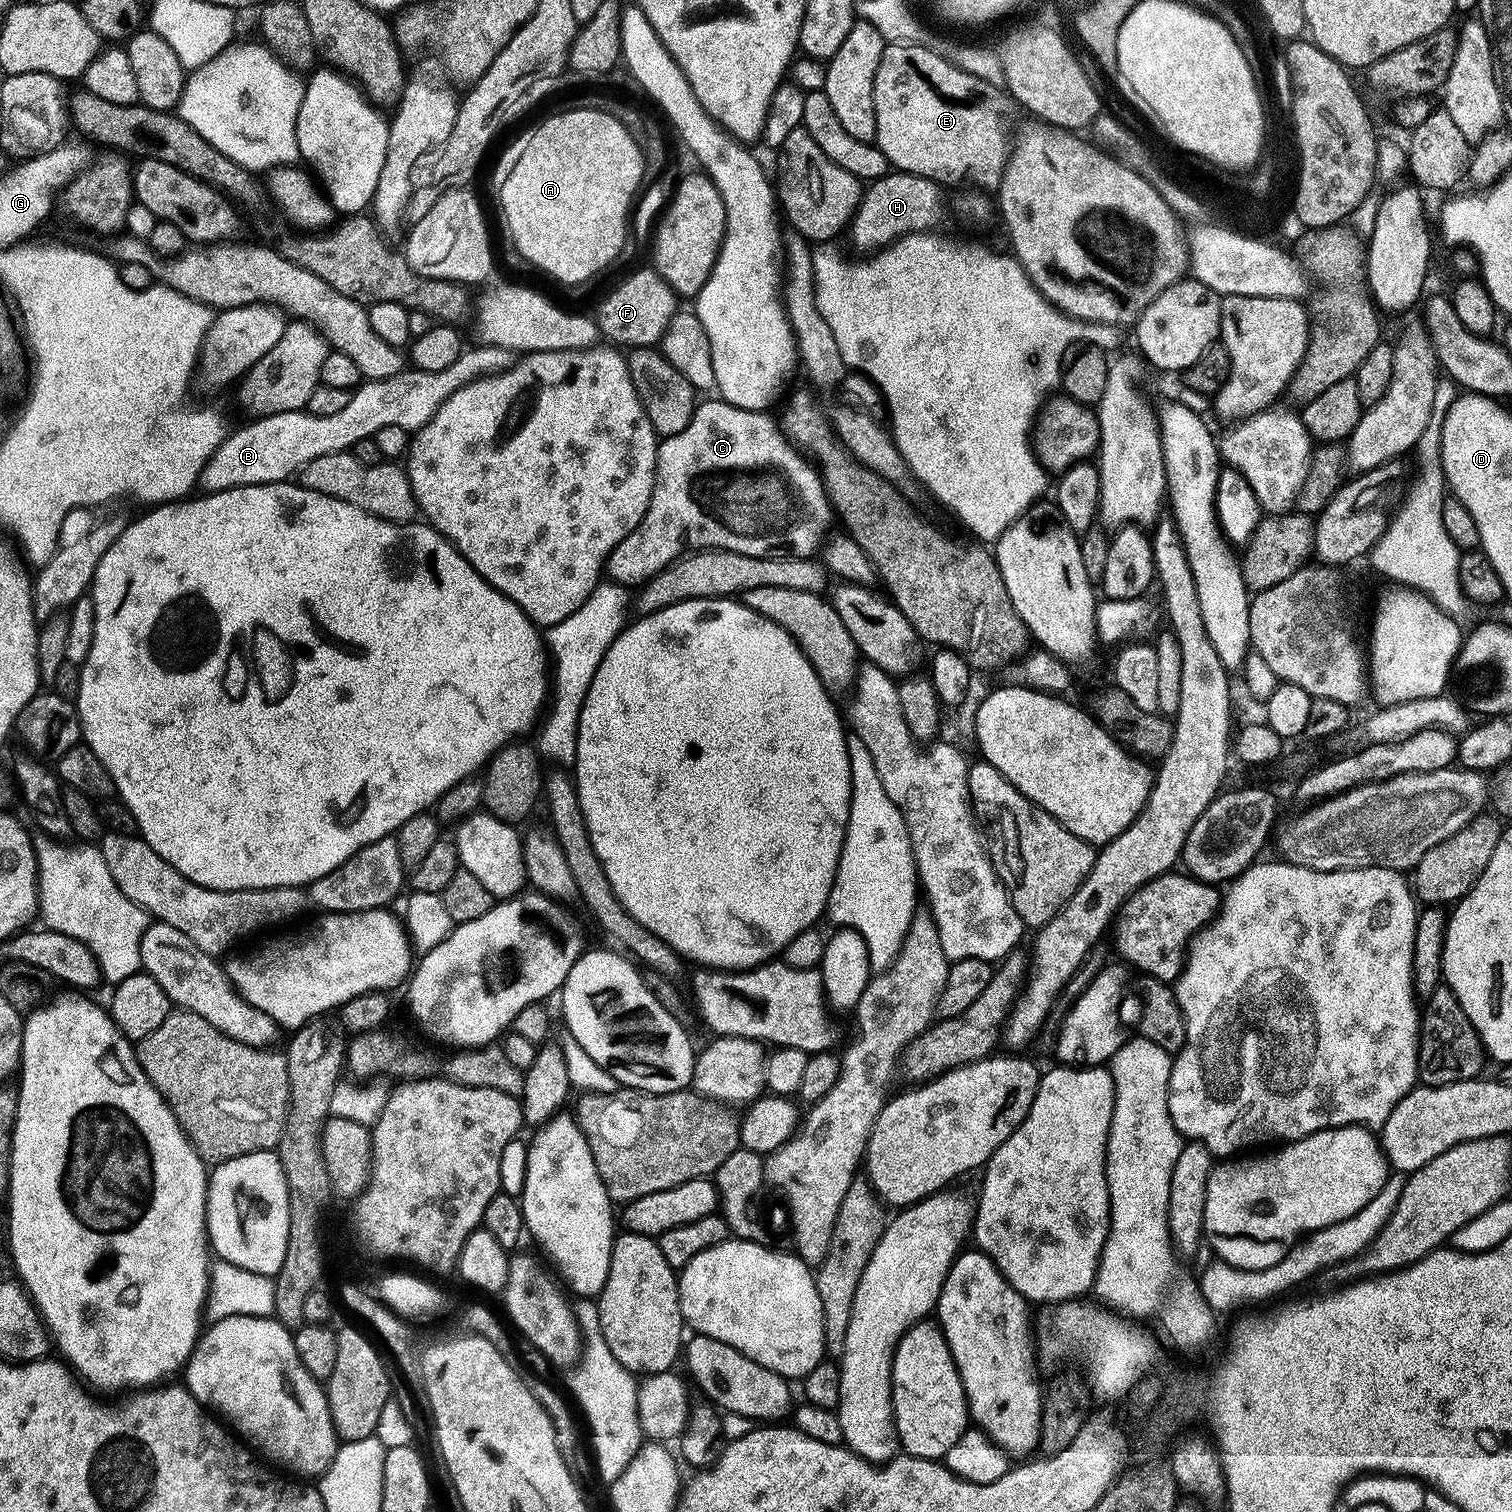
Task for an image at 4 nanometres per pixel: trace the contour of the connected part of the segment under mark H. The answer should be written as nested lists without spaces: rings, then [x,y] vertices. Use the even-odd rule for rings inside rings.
[[[892,170],[887,176],[871,181],[863,189],[860,205],[852,217],[850,233],[853,246],[868,254],[888,247],[911,232],[939,229],[939,224],[944,220],[944,196],[940,192],[943,192],[941,185],[936,181],[909,172]]]

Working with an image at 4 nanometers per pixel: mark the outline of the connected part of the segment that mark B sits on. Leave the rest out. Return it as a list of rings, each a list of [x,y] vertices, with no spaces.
[[[493,344],[475,347],[465,347],[454,366],[446,366],[446,370],[403,370],[385,380],[361,383],[352,392],[346,410],[338,410],[338,414],[330,414],[330,418],[318,418],[307,410],[301,410],[275,412],[273,416],[253,419],[253,424],[225,435],[223,443],[216,448],[200,472],[199,487],[209,493],[251,484],[278,484],[295,477],[300,469],[314,462],[314,458],[349,451],[359,439],[375,437],[376,432],[384,426],[402,426],[409,434],[419,432],[426,422],[430,422],[430,418],[434,418],[450,394],[472,380],[505,372],[514,363],[511,348],[499,348]]]

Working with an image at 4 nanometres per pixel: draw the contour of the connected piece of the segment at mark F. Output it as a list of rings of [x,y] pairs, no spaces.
[[[647,267],[630,273],[617,288],[610,289],[594,311],[599,335],[603,339],[605,336],[609,345],[624,350],[659,345],[664,331],[668,329],[668,323],[678,311],[678,297],[672,287],[660,277],[655,267]]]

